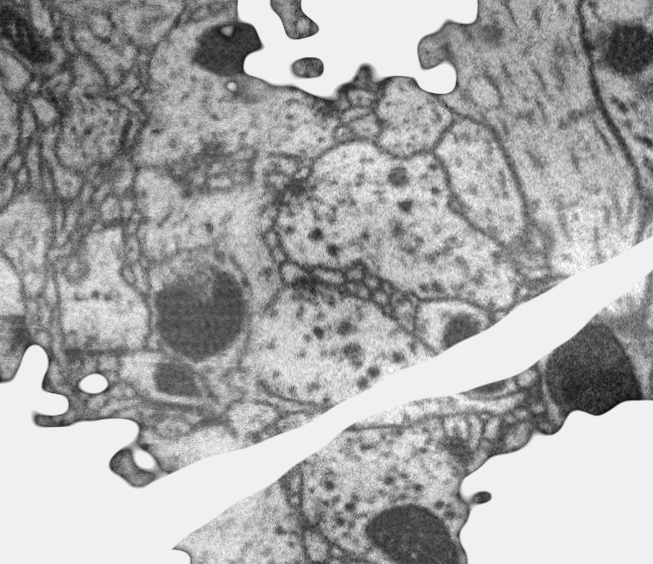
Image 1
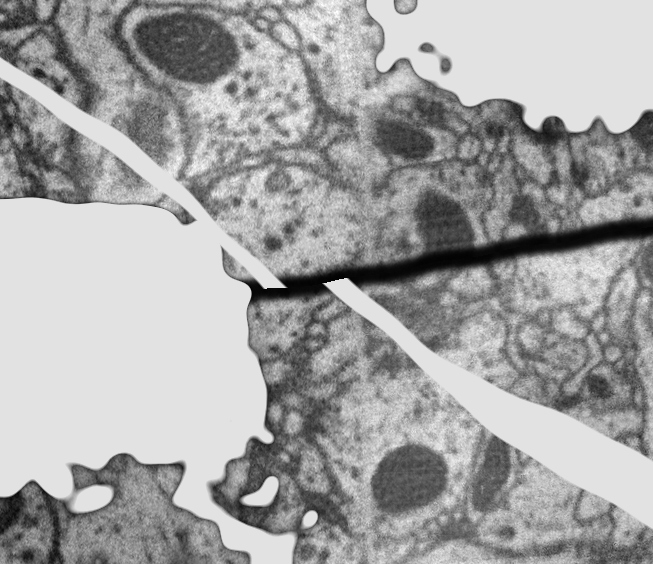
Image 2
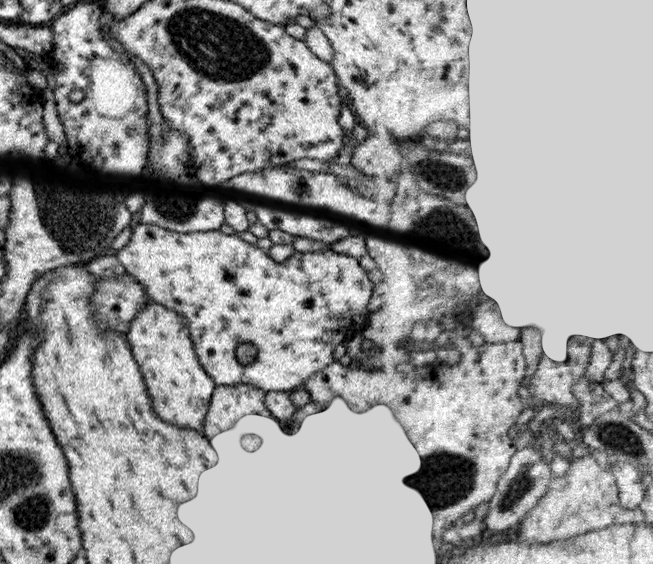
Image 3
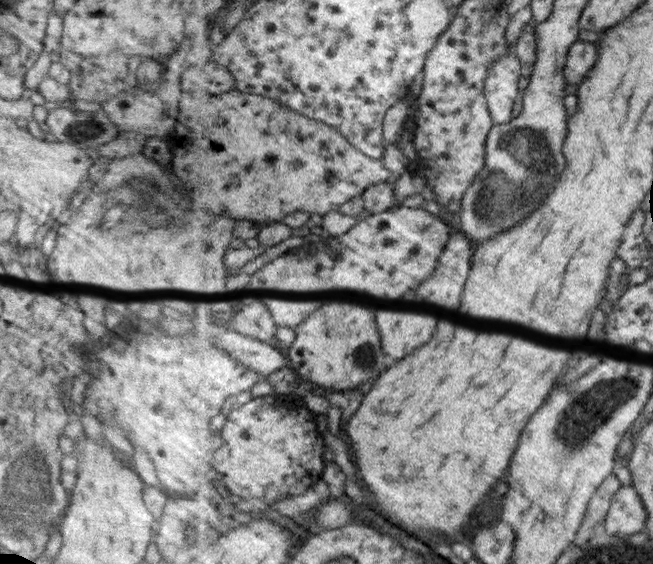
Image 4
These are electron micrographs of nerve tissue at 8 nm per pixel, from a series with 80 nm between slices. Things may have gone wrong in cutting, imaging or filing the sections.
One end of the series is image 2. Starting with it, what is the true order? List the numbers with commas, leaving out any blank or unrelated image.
2, 3, 1, 4

